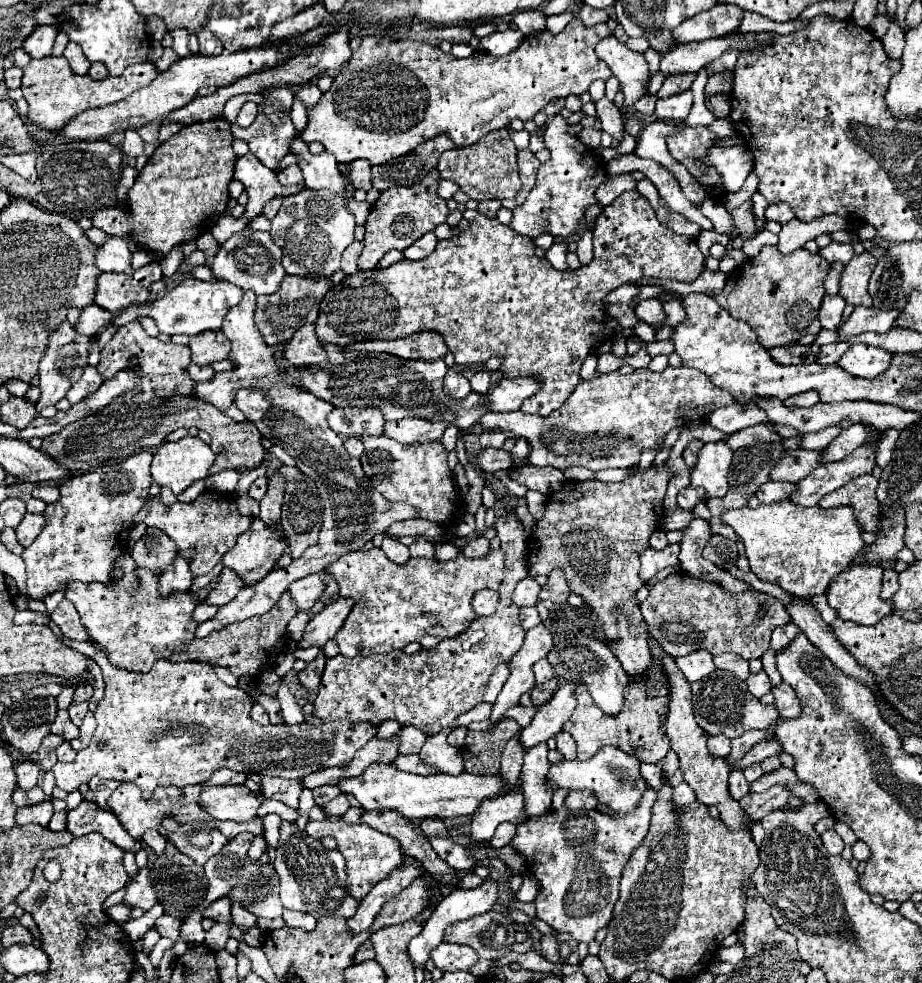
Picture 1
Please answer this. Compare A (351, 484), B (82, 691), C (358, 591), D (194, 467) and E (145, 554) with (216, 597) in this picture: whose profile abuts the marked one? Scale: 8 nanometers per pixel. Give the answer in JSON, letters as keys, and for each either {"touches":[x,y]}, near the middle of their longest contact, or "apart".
{"A":{"touches":[232,599]},"B":"apart","C":"apart","D":"apart","E":"apart"}

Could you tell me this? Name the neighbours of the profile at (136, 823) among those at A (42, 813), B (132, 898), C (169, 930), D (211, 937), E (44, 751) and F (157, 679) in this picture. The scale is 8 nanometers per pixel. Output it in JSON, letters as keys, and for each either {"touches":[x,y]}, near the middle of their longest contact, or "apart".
{"A":"apart","B":"apart","C":"apart","D":"apart","E":"apart","F":{"touches":[153,791]}}

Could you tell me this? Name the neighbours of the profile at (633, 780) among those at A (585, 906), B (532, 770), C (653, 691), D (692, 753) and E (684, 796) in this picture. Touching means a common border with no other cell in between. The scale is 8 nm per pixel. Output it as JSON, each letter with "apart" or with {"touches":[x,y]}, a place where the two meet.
{"A":{"touches":[635,806]},"B":{"touches":[544,779]},"C":{"touches":[612,746]},"D":"apart","E":"apart"}

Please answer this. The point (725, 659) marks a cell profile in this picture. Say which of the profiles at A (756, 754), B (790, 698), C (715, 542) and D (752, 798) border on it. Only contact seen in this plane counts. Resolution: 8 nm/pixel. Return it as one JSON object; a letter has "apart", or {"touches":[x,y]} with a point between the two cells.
{"A":"apart","B":"apart","C":"apart","D":"apart"}

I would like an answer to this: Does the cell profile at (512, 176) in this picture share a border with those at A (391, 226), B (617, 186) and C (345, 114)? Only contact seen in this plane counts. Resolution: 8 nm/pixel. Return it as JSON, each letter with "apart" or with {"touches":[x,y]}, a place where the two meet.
{"A":{"touches":[438,172]},"B":"apart","C":{"touches":[481,138]}}

